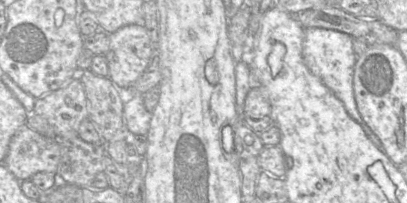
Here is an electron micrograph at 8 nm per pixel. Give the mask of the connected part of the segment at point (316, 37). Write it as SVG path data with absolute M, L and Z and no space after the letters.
M316 27L306 28L302 49L303 61L310 72L320 78L321 81L344 104L348 114L361 125L365 134L374 143L374 145L383 150L380 139L364 122L357 109L353 79L354 67L358 56L355 54L353 49L353 39L354 38L352 38L349 34L337 30Z

